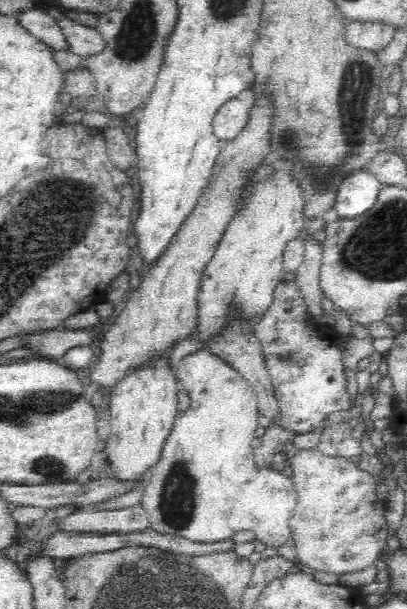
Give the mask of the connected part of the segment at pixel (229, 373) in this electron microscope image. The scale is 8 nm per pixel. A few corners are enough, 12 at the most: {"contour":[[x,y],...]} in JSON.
{"contour":[[205,347],[140,504],[212,544],[292,538],[292,477],[258,467],[254,389]]}

